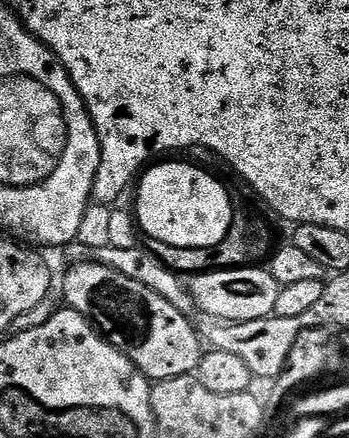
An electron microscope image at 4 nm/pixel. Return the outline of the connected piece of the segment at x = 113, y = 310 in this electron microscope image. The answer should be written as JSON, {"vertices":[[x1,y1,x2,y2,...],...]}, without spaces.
{"vertices":[[77,262,72,267,61,284,64,303,90,320,111,346,125,353,138,366,169,364,177,351,185,352,185,364,171,368,172,375,196,373,203,355,203,341,197,335,193,321,179,314,179,310,175,310,167,298,159,298,155,290,147,290,147,286,127,278,127,274,111,270,111,266]]}

